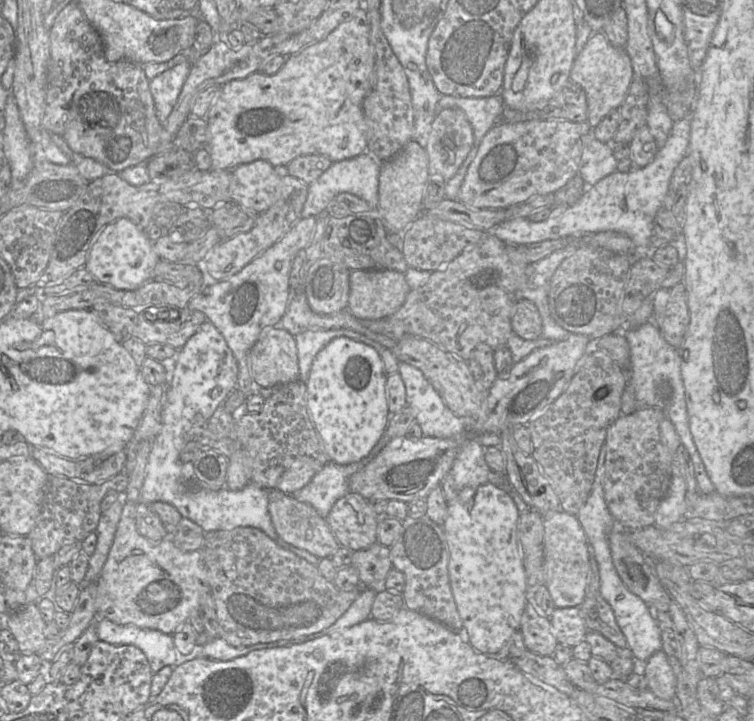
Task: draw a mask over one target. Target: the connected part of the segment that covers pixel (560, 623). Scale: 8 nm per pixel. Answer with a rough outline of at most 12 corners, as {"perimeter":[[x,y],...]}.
{"perimeter":[[580,607],[549,618],[558,643],[575,647],[588,629]]}

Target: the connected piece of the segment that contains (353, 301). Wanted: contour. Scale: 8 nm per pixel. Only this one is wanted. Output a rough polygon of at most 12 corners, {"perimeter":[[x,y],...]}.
{"perimeter":[[351,271],[346,310],[389,317],[410,291],[405,274]]}

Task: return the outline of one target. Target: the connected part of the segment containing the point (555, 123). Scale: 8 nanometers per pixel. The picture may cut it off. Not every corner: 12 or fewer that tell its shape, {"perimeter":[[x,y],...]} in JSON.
{"perimeter":[[588,122],[496,123],[457,200],[507,209],[579,172]]}

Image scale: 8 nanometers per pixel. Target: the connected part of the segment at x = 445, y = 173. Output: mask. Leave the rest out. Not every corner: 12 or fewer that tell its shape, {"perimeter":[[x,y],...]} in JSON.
{"perimeter":[[459,108],[440,111],[425,147],[429,175],[452,178],[474,146]]}

